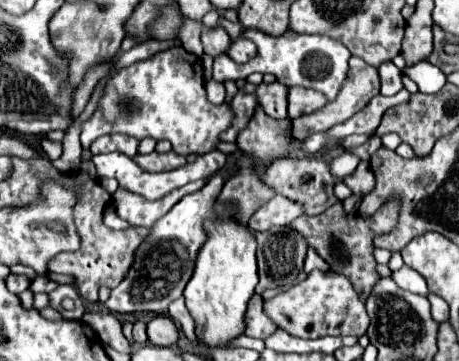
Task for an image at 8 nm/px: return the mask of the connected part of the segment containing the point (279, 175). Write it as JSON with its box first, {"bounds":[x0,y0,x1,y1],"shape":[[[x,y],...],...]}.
{"bounds":[263,158,337,216],"shape":[[[279,158],[279,160],[269,164],[263,178],[265,178],[265,184],[275,188],[279,194],[301,202],[309,216],[321,214],[337,202],[337,196],[333,194],[333,186],[337,184],[337,178],[331,174],[329,164],[323,162],[323,160],[317,160],[317,158],[301,158],[301,160],[297,160],[297,158]]]}

